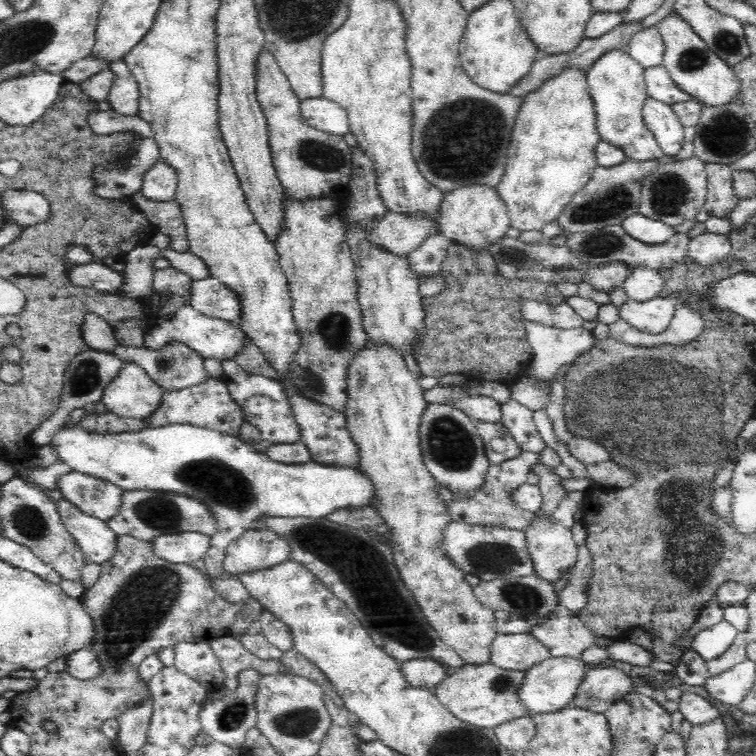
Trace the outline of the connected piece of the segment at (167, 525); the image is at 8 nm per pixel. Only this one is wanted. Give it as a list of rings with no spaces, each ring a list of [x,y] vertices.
[[[129,490],[121,494],[120,508],[108,519],[107,525],[117,536],[130,535],[134,538],[149,541],[159,534],[197,532],[211,539],[218,532],[218,519],[207,502],[190,495],[153,490]]]

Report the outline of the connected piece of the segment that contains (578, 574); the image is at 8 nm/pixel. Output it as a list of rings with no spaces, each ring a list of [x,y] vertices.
[[[582,522],[572,526],[572,534],[578,542],[579,554],[576,564],[571,568],[567,583],[560,590],[561,606],[576,614],[586,609],[590,596],[590,582],[594,578],[594,553],[586,543],[587,530]]]

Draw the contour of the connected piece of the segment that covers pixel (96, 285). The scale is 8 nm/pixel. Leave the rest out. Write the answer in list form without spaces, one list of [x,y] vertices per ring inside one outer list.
[[[103,263],[76,265],[68,270],[68,280],[80,288],[91,288],[104,293],[114,293],[123,283],[124,274],[108,269]]]

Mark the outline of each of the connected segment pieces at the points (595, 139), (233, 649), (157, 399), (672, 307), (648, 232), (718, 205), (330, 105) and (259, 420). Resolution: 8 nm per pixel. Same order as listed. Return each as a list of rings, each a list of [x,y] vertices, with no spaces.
[[[568,68],[526,95],[508,150],[504,177],[496,188],[508,208],[512,228],[520,232],[542,230],[563,214],[598,167],[594,149],[602,141],[596,129],[586,72]]]
[[[229,634],[208,642],[214,654],[222,662],[222,670],[226,672],[224,683],[227,693],[236,692],[238,688],[238,675],[246,669],[254,669],[260,674],[285,673],[286,666],[279,660],[264,660],[249,653]]]
[[[123,361],[116,378],[104,388],[101,402],[108,411],[143,419],[158,409],[165,390],[140,364]]]
[[[656,297],[644,302],[628,299],[618,307],[619,318],[629,322],[632,326],[650,334],[664,332],[670,324],[670,319],[676,314],[677,304],[682,301],[690,303],[696,310],[699,307],[699,298],[660,298]]]
[[[639,212],[626,218],[621,225],[628,236],[640,242],[654,245],[666,242],[669,238],[672,238],[672,235],[680,231],[659,220],[652,220],[652,218],[648,218]]]
[[[708,163],[709,194],[705,210],[717,217],[727,217],[731,210],[740,204],[732,187],[733,171],[728,164]]]
[[[329,98],[301,100],[299,109],[307,125],[314,129],[335,136],[344,136],[350,133],[348,113]]]
[[[224,359],[221,362],[222,370],[224,370],[221,378],[227,385],[233,402],[236,402],[240,411],[244,413],[245,421],[252,424],[264,440],[273,444],[298,442],[300,429],[295,423],[292,408],[279,382],[272,378],[246,372],[233,359]]]

